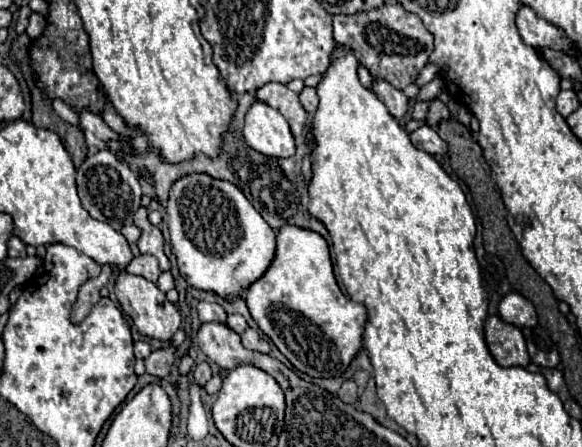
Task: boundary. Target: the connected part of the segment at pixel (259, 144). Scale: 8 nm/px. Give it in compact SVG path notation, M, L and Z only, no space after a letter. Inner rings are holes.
M255 101L243 125L243 137L249 147L269 157L291 157L295 153L295 141L285 117L267 103Z

